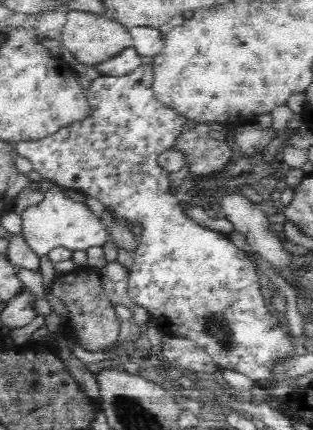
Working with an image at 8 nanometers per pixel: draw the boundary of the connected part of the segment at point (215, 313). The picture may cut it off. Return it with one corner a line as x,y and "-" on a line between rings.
141,65
137,71
125,76
102,75
85,90
92,108
92,115
86,121
71,124
45,137
16,142
16,153
28,158
32,169
44,179
96,197
104,205
114,207
119,218
144,228
139,240
139,253
134,255
130,269
128,297
135,305
148,309
154,327
164,335
190,339
225,370
242,373
253,379
256,385
275,386
278,382
276,369
297,356
291,334
281,325
265,323
265,315
271,315
271,311
259,291
255,265
247,253
229,240
228,235
192,222
177,203
159,203
163,195
170,193
170,179
169,172
157,164
157,157
175,143
175,137
185,127
186,119
154,96
153,81
151,65

